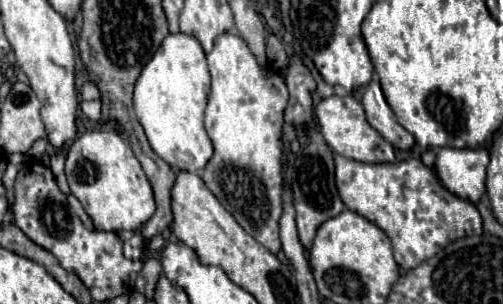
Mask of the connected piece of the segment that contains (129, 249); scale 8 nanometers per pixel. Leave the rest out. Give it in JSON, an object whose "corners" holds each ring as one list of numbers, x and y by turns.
{"corners":[[135,232,133,238,125,240,123,252,125,252,125,256,127,256,129,260,141,260,143,250,145,250,145,238,141,236,141,232]]}

